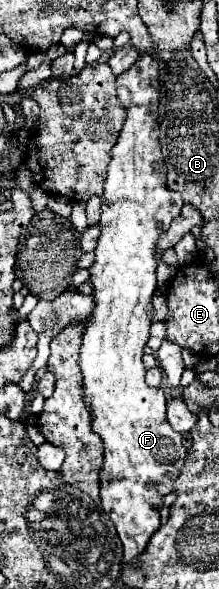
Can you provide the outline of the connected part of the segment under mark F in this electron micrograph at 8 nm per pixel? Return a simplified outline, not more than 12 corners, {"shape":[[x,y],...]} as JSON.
{"shape":[[158,61],[116,77],[126,121],[90,267],[80,369],[102,509],[146,551],[186,459],[142,363],[166,185]]}

